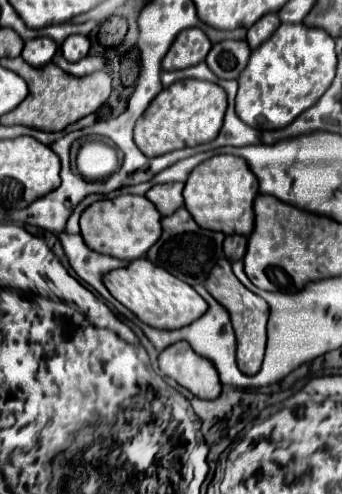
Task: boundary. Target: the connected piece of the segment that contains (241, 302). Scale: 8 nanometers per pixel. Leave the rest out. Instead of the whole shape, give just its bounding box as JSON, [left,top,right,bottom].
[204,259,268,375]

